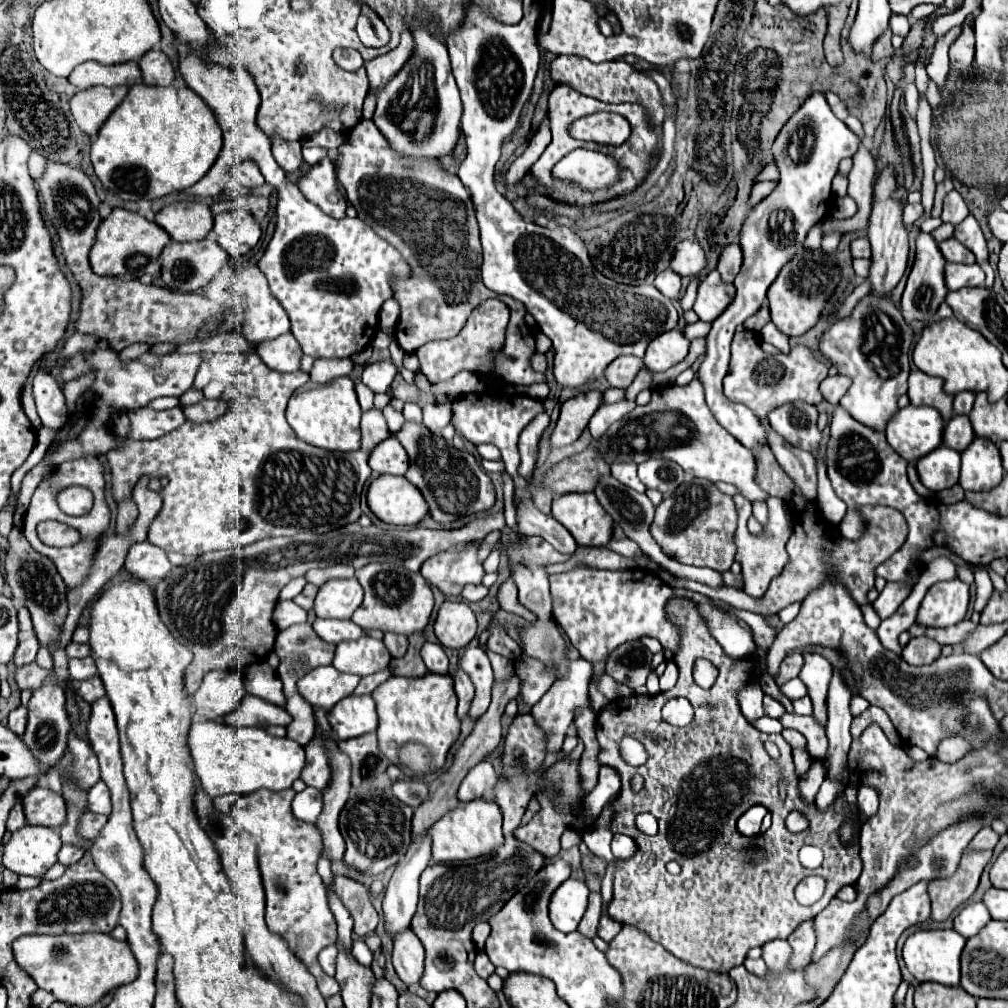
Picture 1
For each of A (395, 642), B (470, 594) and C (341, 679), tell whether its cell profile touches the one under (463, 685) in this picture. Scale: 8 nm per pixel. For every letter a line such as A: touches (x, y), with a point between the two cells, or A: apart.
A: apart
B: apart
C: apart

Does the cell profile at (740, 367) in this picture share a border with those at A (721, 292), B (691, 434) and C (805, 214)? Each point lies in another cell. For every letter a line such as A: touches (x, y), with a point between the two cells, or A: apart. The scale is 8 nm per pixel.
A: apart
B: apart
C: touches (725, 376)

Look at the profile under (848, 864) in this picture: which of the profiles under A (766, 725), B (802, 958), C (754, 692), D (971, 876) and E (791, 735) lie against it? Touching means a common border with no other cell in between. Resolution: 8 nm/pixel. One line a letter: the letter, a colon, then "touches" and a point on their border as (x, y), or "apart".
A: touches (764, 732)
B: touches (799, 925)
C: touches (739, 701)
D: apart
E: touches (786, 741)

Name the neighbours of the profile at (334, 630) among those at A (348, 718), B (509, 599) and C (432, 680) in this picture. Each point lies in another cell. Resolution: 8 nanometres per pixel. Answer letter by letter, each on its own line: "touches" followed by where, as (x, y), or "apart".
A: apart
B: apart
C: apart

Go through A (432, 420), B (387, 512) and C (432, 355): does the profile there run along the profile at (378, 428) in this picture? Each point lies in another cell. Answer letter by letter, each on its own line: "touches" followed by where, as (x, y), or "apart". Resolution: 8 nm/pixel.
A: apart
B: apart
C: apart

